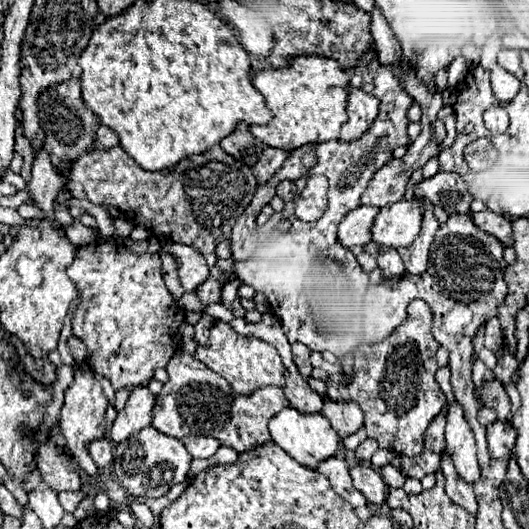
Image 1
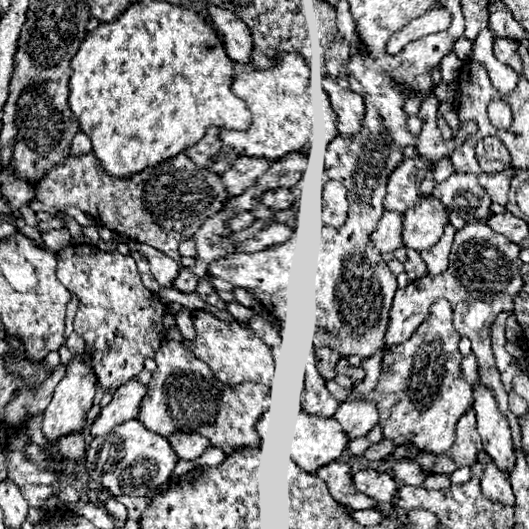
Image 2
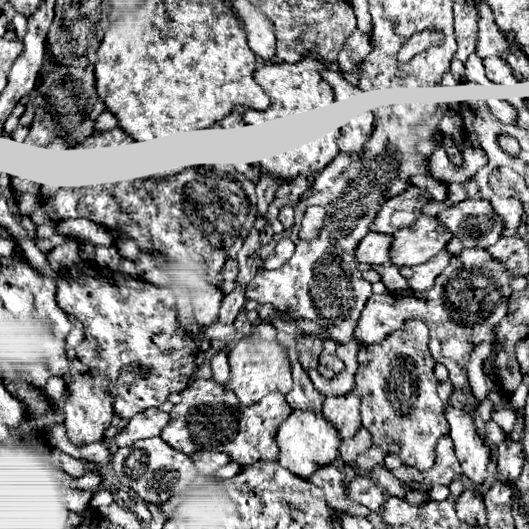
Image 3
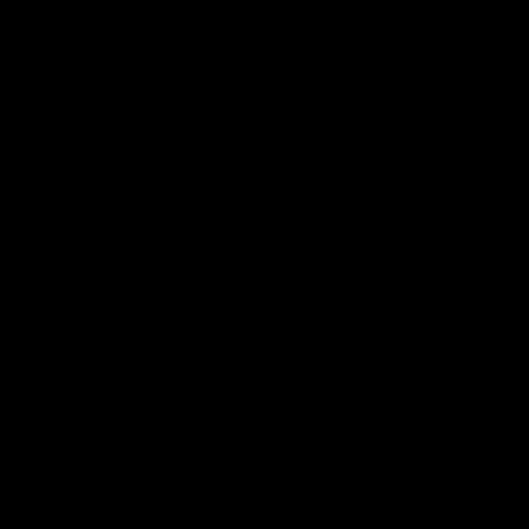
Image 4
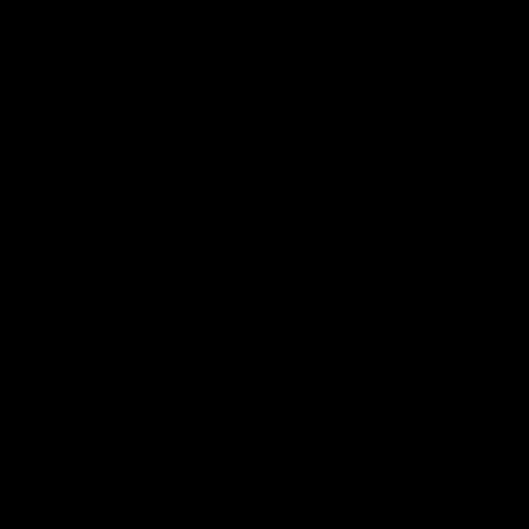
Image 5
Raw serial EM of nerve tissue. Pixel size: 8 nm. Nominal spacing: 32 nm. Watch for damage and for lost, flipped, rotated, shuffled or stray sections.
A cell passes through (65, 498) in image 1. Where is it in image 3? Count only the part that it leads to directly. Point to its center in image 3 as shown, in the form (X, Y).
(75, 501)

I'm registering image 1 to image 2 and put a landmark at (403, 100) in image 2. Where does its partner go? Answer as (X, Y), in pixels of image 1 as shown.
(412, 104)

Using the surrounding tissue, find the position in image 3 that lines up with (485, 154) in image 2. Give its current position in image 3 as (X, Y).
(497, 181)

